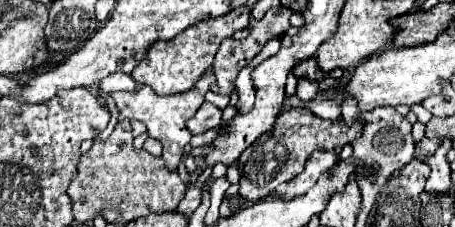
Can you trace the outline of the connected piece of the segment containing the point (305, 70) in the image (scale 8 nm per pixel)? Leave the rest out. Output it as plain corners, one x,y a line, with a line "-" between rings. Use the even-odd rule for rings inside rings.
314,57
304,61
304,63
298,63
294,67
294,75
296,77
304,77
304,79
310,79
310,81
322,81
326,77
324,71
320,71
320,67
316,67
316,61

